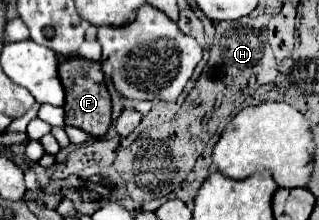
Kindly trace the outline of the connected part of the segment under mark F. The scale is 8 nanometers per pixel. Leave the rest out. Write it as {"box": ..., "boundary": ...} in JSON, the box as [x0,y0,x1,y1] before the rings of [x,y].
{"box":[59,58,111,136],"boundary":[[[69,58],[59,64],[61,82],[65,86],[65,124],[77,126],[91,136],[105,136],[111,126],[111,96],[105,88],[105,76],[99,62],[87,62],[83,58]]]}

